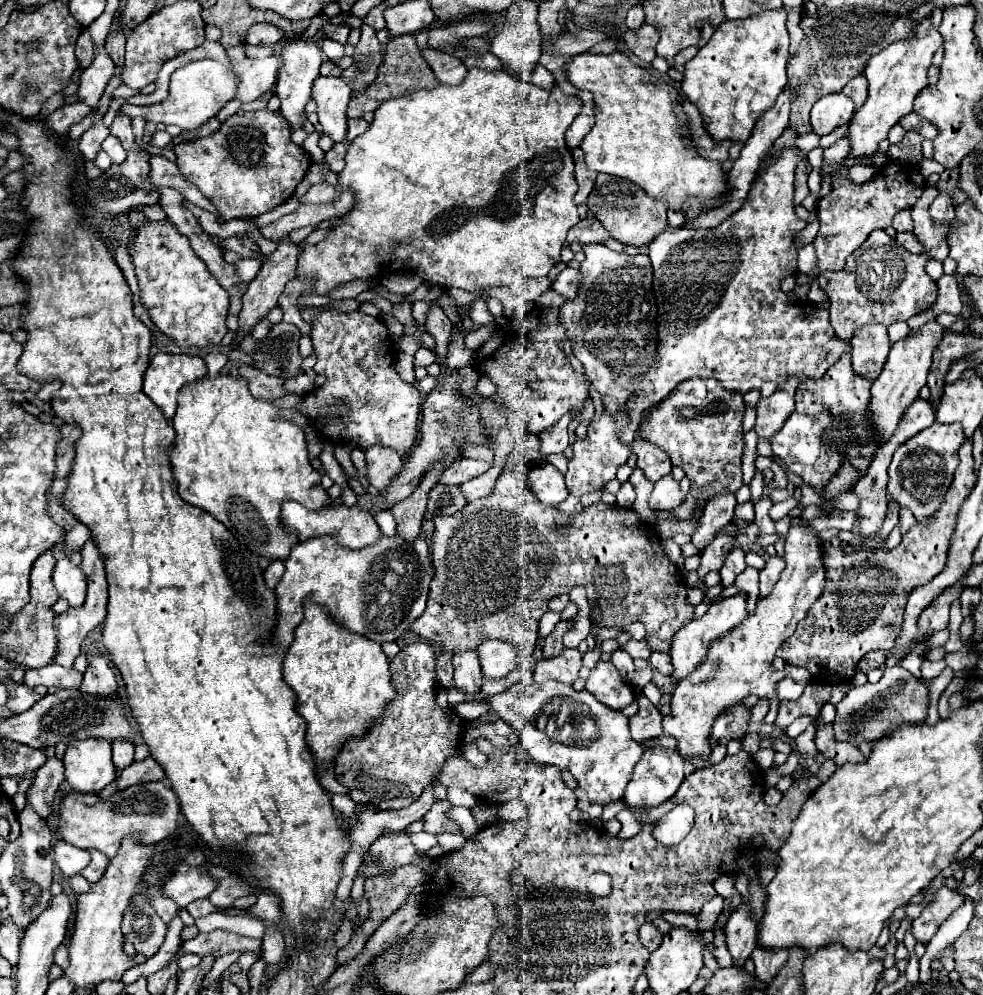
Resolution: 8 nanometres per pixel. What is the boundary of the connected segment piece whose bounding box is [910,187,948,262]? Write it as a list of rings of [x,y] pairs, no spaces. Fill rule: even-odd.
[[[924,187],[924,195],[910,209],[912,221],[914,221],[912,235],[916,235],[916,239],[924,245],[924,253],[928,257],[943,262],[948,257],[948,245],[946,245],[948,225],[936,227],[936,223],[932,223],[932,219],[928,215],[928,207],[936,199],[936,195],[938,195],[936,189]]]

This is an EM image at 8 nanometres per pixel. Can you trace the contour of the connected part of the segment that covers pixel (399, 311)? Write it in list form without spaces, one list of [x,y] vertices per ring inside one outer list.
[[[396,303],[392,317],[404,325],[404,333],[414,335],[418,331],[418,325],[414,323],[414,317],[412,317],[412,305],[410,303]]]

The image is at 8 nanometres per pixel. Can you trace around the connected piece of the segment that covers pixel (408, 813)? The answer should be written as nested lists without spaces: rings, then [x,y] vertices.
[[[426,787],[426,791],[424,791],[410,807],[404,807],[404,809],[398,809],[398,811],[366,809],[366,811],[362,811],[362,813],[358,815],[358,819],[352,823],[352,829],[346,833],[346,837],[350,839],[350,849],[348,849],[348,853],[346,853],[346,857],[344,857],[344,871],[342,871],[342,877],[340,877],[338,887],[336,887],[336,911],[338,911],[340,907],[344,907],[344,903],[342,903],[338,897],[348,897],[348,895],[350,895],[352,881],[354,881],[354,877],[356,877],[356,873],[358,873],[358,867],[360,867],[360,863],[362,863],[362,859],[364,859],[364,853],[370,849],[370,845],[372,845],[380,835],[384,835],[384,831],[402,831],[402,829],[406,829],[410,823],[422,819],[422,817],[430,811],[430,807],[432,807],[434,801],[436,801],[436,799],[434,799],[434,795],[432,795],[432,787]]]

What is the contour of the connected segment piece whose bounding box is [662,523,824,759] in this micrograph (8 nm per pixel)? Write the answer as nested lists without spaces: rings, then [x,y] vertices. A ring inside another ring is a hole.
[[[796,523],[790,527],[786,537],[786,567],[774,585],[774,591],[766,599],[758,601],[754,613],[748,615],[738,627],[710,643],[706,659],[696,667],[696,671],[688,675],[688,679],[678,683],[672,695],[672,713],[664,717],[662,727],[664,733],[670,733],[678,739],[678,751],[684,759],[694,755],[700,755],[702,759],[710,757],[710,727],[722,711],[740,703],[746,695],[768,699],[770,711],[766,715],[766,723],[774,723],[780,705],[776,695],[778,681],[791,677],[804,686],[812,683],[812,675],[806,669],[787,664],[782,671],[775,671],[772,669],[772,659],[776,657],[778,647],[788,637],[792,637],[798,621],[804,619],[810,605],[820,597],[822,587],[824,565],[820,537],[810,525]]]

